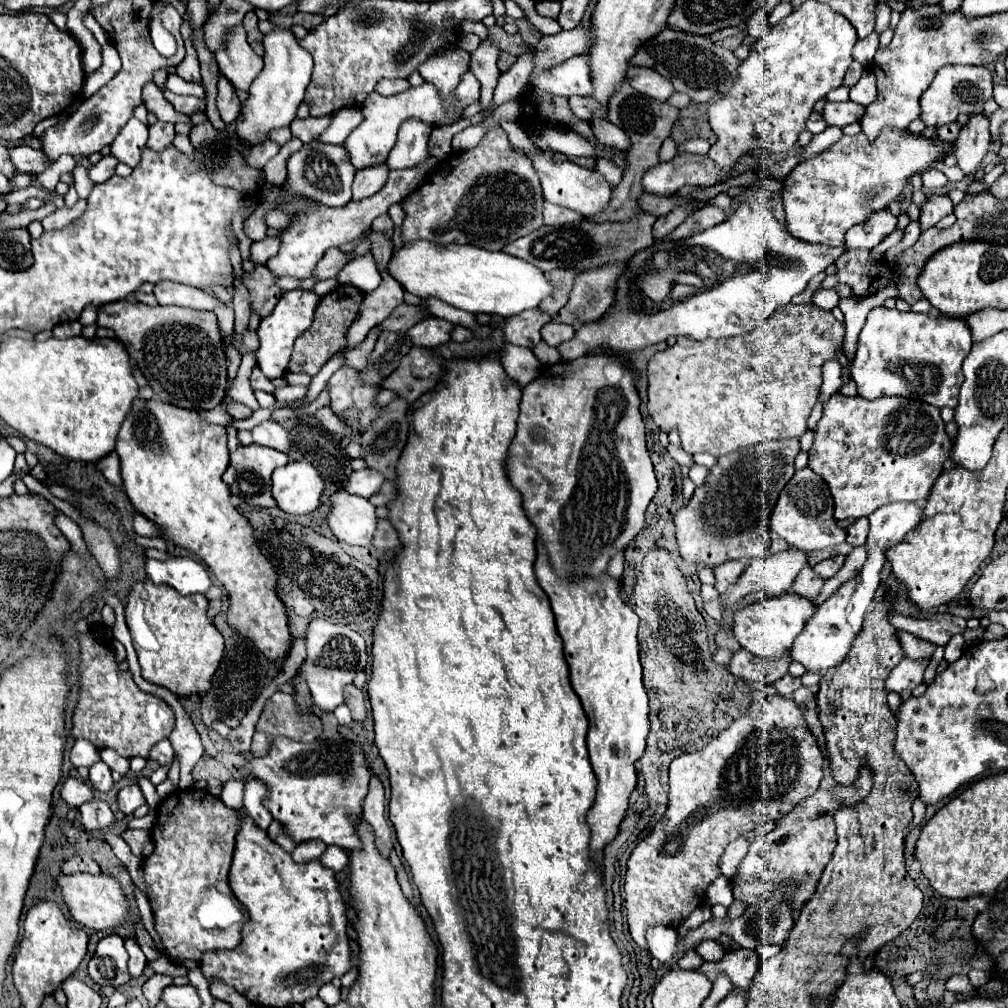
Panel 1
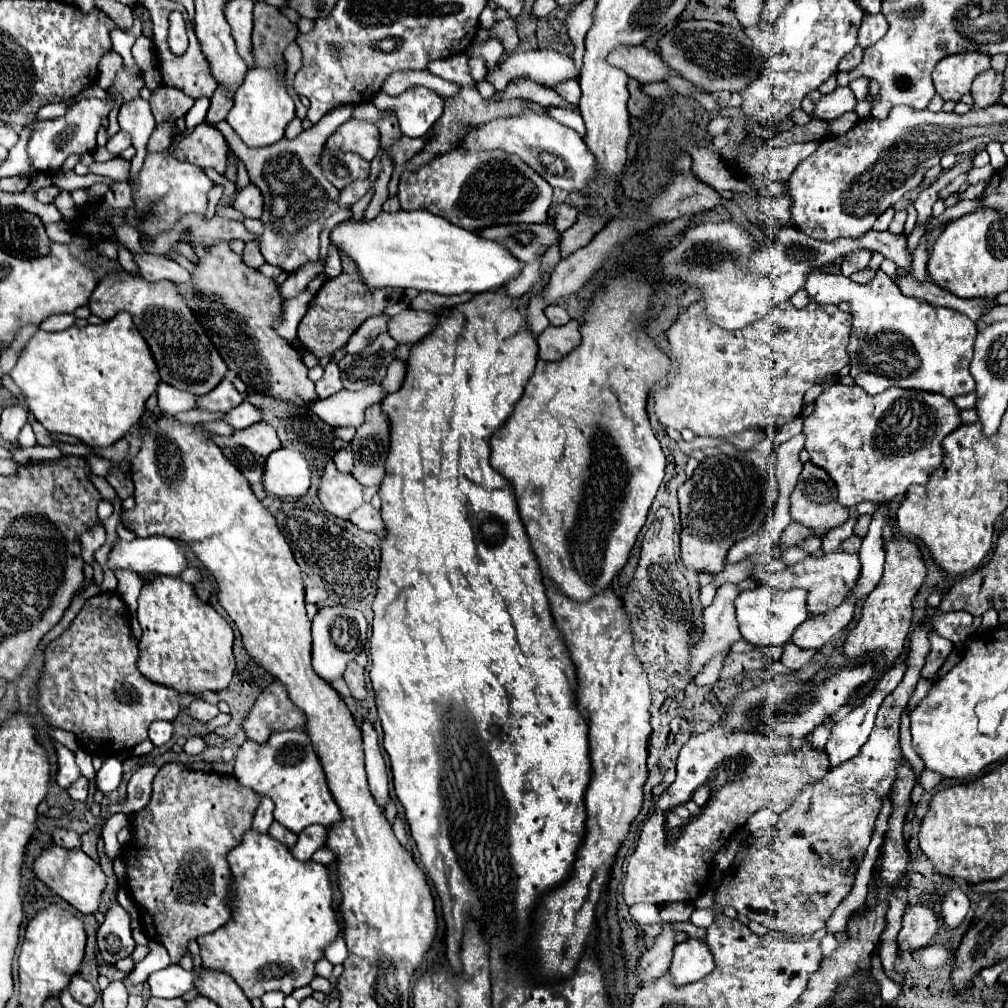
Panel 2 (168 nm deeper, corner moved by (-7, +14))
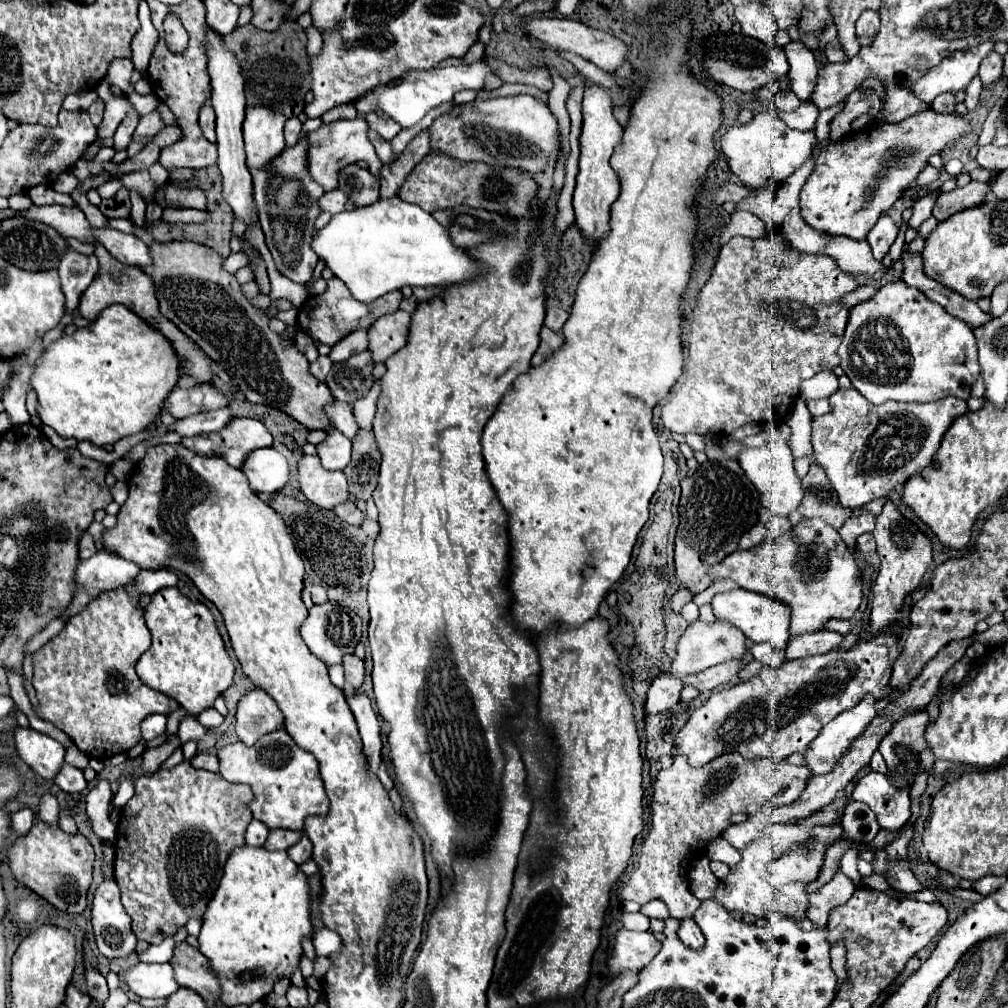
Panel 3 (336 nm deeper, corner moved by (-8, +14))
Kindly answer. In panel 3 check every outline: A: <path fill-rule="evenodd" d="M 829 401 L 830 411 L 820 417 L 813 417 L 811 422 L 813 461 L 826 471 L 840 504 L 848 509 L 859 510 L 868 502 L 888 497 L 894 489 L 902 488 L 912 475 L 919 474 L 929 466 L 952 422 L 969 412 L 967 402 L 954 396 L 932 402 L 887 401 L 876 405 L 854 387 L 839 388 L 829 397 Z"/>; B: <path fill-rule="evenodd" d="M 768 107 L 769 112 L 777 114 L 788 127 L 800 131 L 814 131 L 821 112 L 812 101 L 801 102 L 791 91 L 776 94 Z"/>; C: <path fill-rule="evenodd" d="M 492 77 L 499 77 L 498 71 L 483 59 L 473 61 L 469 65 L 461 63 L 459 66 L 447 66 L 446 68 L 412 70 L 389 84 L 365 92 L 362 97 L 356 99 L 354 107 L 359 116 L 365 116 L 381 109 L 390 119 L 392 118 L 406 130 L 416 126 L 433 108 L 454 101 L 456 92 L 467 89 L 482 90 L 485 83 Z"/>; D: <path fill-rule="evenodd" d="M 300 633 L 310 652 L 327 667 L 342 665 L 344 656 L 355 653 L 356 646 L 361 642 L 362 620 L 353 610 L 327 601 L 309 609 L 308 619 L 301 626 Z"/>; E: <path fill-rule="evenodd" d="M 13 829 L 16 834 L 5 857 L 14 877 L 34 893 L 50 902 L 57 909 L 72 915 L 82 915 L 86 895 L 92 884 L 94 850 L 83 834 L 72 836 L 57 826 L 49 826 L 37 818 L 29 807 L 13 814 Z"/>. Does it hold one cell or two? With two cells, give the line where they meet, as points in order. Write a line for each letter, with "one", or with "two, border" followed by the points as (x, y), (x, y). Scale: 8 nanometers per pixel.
A: one
B: two, border (772, 102), (784, 111), (796, 109), (801, 102)
C: one
D: one
E: two, border (36, 817), (25, 834), (16, 836)

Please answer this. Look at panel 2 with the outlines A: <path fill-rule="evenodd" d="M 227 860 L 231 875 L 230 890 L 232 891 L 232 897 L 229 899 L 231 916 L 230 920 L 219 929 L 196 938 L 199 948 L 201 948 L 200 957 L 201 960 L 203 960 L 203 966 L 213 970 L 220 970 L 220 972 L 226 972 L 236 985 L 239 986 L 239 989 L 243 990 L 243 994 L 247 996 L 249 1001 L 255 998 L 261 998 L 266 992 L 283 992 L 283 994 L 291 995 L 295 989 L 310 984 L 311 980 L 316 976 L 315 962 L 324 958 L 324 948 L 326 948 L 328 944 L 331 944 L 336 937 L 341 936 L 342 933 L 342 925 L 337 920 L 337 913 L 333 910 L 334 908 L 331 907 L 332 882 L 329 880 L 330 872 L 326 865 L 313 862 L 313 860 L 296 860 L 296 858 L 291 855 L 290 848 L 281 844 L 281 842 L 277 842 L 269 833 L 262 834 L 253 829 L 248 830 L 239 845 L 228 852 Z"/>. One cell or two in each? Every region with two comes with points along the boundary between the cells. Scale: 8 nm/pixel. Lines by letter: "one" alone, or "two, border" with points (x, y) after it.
A: one

